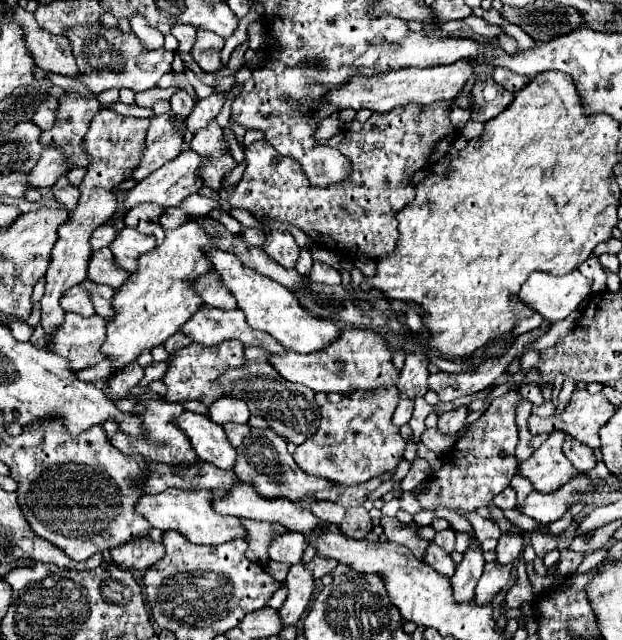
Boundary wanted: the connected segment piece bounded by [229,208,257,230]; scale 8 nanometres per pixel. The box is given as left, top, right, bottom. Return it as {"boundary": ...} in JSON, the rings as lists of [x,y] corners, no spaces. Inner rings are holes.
{"boundary":[[[233,208],[229,214],[241,224],[243,230],[257,227],[257,220],[248,210]]]}

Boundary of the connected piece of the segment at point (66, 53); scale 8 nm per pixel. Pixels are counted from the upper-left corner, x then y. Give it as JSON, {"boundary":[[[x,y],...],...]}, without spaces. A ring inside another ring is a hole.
{"boundary":[[[17,8],[13,20],[23,26],[27,36],[27,48],[33,54],[39,68],[55,74],[63,74],[69,78],[77,78],[77,64],[67,36],[53,36],[37,26],[33,12],[25,8]]]}

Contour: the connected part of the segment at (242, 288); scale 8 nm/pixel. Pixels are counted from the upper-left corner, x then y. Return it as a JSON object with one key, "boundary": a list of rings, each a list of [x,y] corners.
{"boundary":[[[205,248],[205,252],[209,252],[213,268],[221,274],[225,286],[233,292],[237,306],[245,312],[251,328],[271,334],[287,350],[301,352],[301,354],[319,352],[321,348],[327,348],[329,344],[339,340],[341,330],[331,320],[317,318],[309,310],[301,308],[299,300],[285,286],[277,284],[275,280],[269,280],[267,276],[261,276],[261,274],[249,270],[231,252],[221,252],[219,248]]]}

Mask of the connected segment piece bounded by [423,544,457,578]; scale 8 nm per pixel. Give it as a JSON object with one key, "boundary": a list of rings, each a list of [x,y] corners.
{"boundary":[[[431,544],[427,548],[427,554],[425,554],[423,562],[429,564],[429,566],[433,566],[433,568],[437,568],[437,572],[443,572],[443,576],[449,576],[449,578],[457,570],[457,564],[453,562],[451,554],[445,552],[443,548],[437,548],[437,544]]]}

